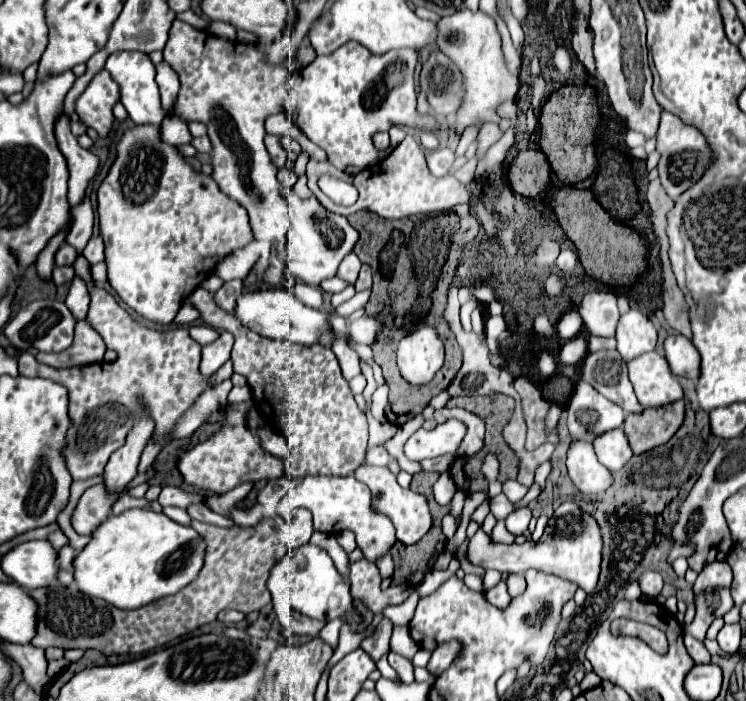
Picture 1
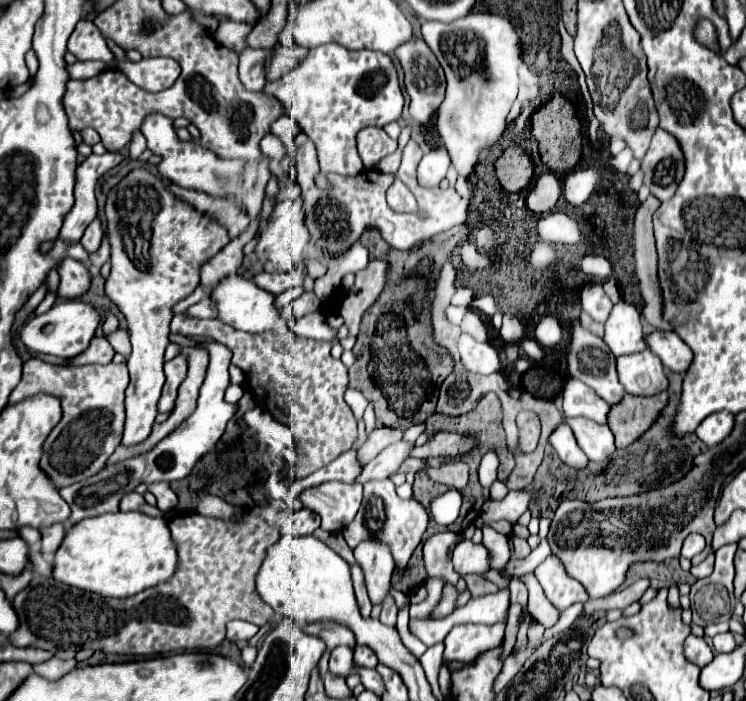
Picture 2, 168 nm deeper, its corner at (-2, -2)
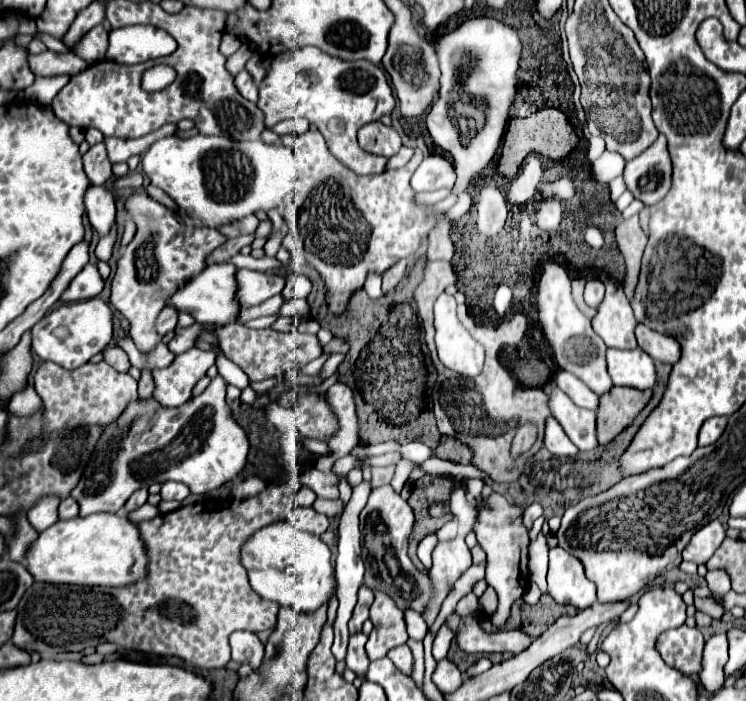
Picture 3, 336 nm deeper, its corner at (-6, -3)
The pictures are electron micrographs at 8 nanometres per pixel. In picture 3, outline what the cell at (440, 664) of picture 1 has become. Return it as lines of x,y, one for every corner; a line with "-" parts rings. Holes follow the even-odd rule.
469,613
461,619
457,627
457,645
465,653
521,653
529,643
531,637
523,631
497,631
487,633
479,625
477,613

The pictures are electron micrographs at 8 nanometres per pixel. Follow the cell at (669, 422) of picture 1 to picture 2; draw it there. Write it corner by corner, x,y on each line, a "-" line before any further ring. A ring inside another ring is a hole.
667,392
653,398
625,394
623,402
611,406
611,414
607,416
607,426
615,434
615,446
621,450
633,444
655,422
665,404

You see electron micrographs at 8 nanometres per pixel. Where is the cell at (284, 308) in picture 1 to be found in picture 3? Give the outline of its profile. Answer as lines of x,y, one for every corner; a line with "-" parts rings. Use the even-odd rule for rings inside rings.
233,263
209,265
195,279
187,281
169,299
169,305
177,307
177,311
187,311
201,325
229,325
229,323
235,323
239,319
241,311
245,311
245,307
239,303
235,273
237,273
237,267

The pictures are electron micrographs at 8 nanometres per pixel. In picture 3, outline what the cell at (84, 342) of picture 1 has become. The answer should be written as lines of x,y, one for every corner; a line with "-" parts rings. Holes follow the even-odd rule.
109,345
109,347
103,351
103,359
105,359
113,369
117,369
117,371
121,371
121,373
125,373
125,371
129,369
129,359
127,359
125,351
119,349
119,347
111,347
111,345

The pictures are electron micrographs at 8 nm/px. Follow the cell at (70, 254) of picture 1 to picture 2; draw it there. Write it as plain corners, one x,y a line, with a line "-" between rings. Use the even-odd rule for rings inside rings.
65,258
59,264
59,274
61,274
61,284
57,296
61,298
77,298
91,288
91,274
83,262

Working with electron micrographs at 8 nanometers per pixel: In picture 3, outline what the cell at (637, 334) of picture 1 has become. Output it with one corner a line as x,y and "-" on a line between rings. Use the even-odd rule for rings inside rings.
607,279
605,281
605,301
599,305
597,315
593,319
595,333
605,341
607,347
613,349
635,349
635,327
639,325
629,299
625,297
623,289

